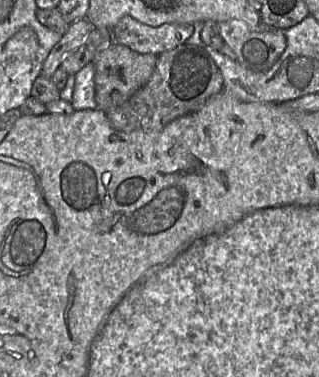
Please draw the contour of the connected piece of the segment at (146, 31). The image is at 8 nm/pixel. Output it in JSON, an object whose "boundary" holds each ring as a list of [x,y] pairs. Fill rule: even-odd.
{"boundary":[[[131,16],[122,17],[112,29],[114,42],[156,56],[184,44],[193,32],[193,24],[166,23],[153,27]]]}

